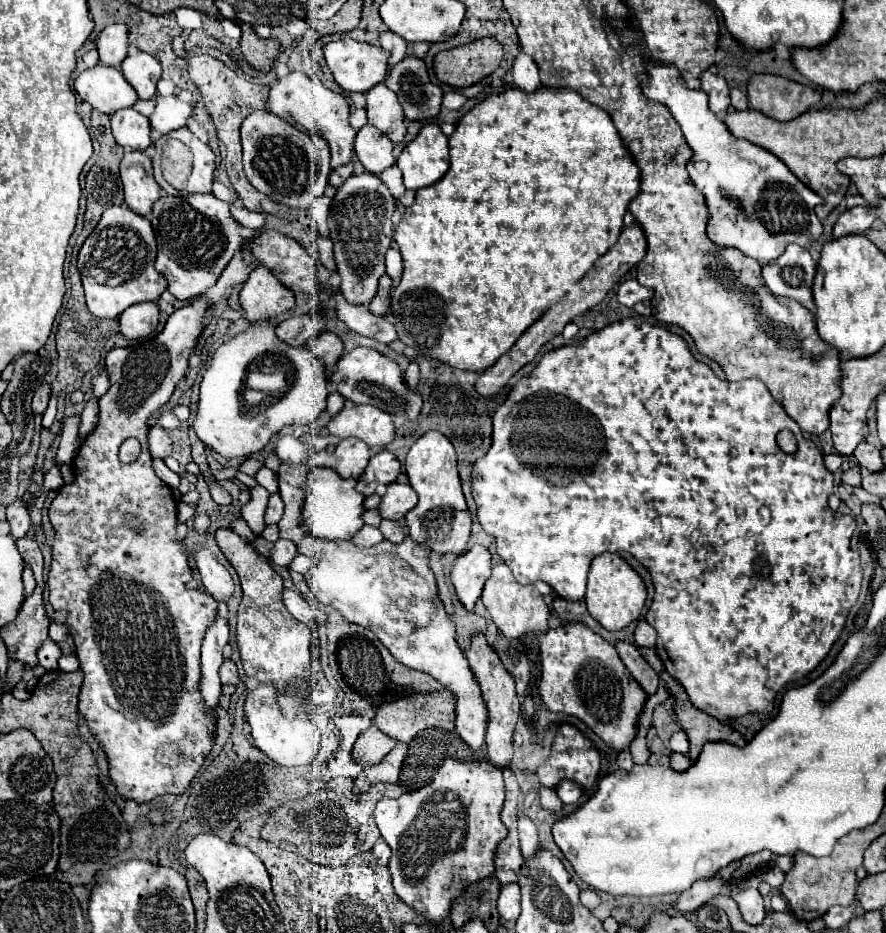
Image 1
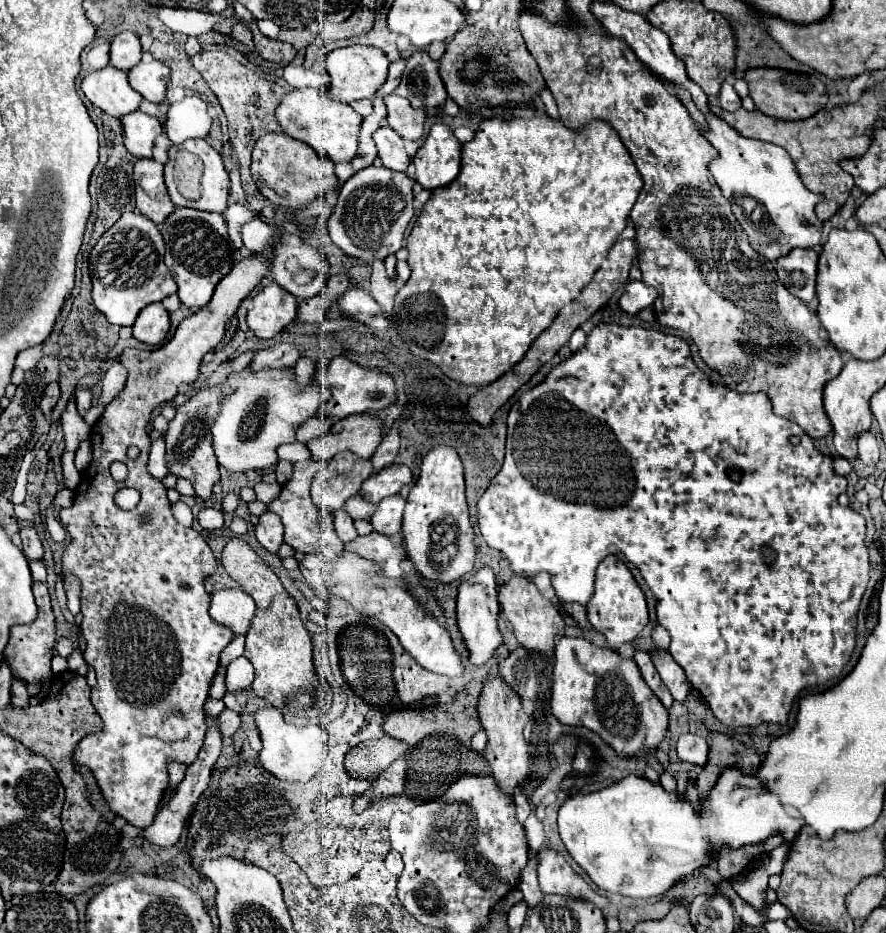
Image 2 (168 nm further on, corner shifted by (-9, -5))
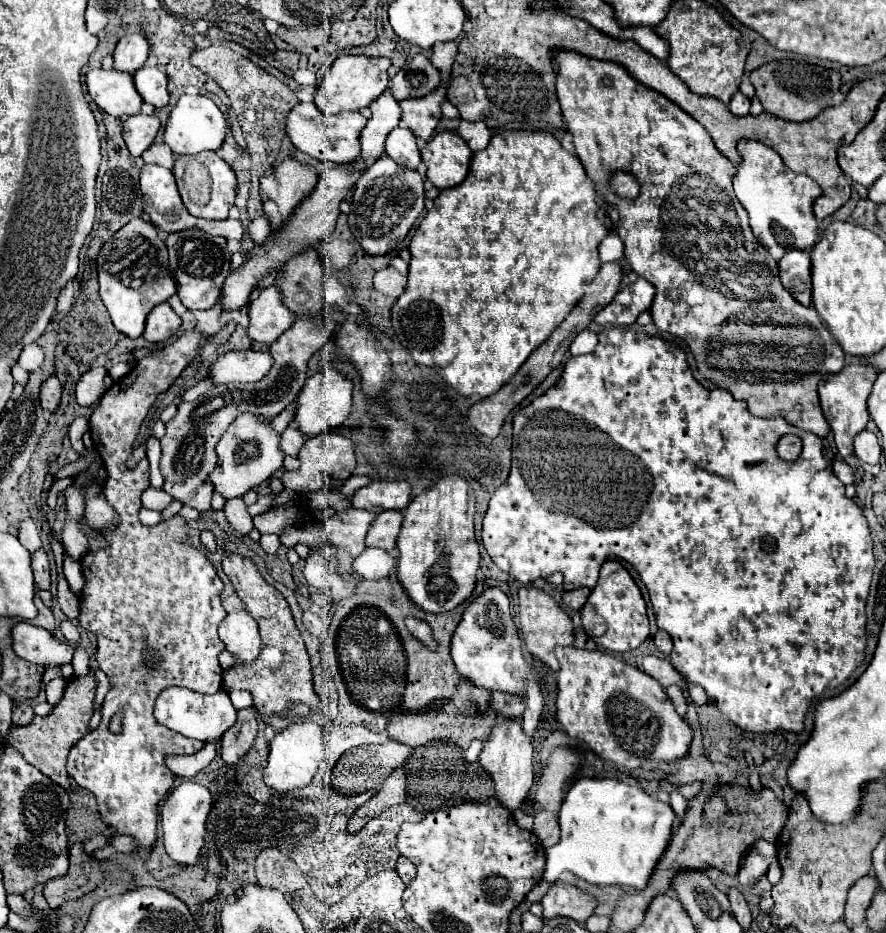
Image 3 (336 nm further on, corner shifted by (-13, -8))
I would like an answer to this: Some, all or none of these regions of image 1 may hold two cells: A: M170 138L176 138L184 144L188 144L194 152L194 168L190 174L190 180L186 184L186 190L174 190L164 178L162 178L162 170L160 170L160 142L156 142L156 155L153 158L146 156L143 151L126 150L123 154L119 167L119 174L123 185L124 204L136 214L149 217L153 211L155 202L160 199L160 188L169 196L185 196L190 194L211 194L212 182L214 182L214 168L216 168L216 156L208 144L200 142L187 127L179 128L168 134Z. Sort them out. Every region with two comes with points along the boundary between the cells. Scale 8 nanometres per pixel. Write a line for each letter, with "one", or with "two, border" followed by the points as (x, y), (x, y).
A: two, border (152, 159), (152, 175), (161, 187)

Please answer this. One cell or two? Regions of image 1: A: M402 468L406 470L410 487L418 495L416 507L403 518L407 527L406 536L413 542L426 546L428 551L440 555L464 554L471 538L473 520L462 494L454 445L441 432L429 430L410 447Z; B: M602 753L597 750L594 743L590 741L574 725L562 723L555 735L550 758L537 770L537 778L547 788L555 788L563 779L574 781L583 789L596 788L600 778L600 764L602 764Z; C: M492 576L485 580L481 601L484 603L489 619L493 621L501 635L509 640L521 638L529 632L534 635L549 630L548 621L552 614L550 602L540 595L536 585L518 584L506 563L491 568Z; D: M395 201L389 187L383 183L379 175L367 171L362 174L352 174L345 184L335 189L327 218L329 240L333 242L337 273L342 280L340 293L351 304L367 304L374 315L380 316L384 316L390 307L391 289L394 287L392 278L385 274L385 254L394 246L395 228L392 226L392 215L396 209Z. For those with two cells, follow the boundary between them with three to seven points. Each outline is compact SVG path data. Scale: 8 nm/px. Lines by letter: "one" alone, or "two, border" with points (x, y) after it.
A: one
B: one
C: one
D: two, border (384, 272), (378, 279), (376, 292), (369, 304)

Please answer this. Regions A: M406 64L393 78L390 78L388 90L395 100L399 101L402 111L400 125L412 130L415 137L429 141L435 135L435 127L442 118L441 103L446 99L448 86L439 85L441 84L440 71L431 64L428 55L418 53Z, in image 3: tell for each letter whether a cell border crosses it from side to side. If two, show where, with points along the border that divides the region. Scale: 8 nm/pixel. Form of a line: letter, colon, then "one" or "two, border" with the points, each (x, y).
A: two, border (439, 86), (420, 97), (408, 97), (399, 101)

